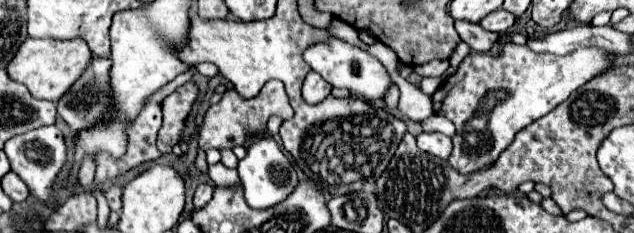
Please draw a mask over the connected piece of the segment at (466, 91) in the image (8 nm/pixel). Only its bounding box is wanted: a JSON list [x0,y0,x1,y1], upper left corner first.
[432,43,618,175]

